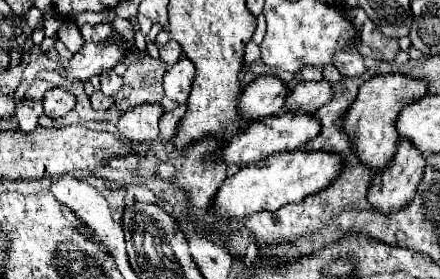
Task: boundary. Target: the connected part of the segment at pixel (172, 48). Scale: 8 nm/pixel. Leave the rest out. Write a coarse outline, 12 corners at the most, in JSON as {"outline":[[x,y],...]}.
{"outline":[[170,39],[160,49],[160,59],[174,65],[182,57],[178,41]]}

